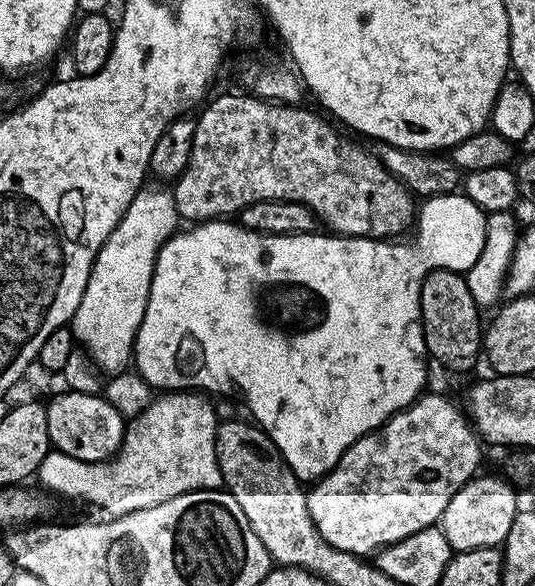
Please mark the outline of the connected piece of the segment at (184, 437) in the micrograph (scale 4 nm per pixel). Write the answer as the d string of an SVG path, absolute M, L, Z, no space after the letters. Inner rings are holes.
M167 392L162 396L156 397L148 404L147 409L141 411L140 414L130 419L129 425L126 427L123 436L123 443L119 445L119 453L115 455L113 460L108 460L105 462L82 462L73 456L62 454L60 450L52 449L51 453L45 456L45 460L41 460L41 464L39 465L39 472L37 475L37 482L40 482L38 485L42 487L44 491L52 490L53 493L64 494L64 496L67 498L84 498L85 501L92 502L93 505L100 506L100 508L103 510L111 510L107 512L110 512L115 516L126 514L128 510L144 510L146 506L161 504L173 496L181 496L190 490L218 490L223 486L223 477L219 471L217 456L215 455L216 425L217 415L215 413L215 408L210 397L204 396L199 392ZM118 494L120 500L124 503L114 502L114 500L111 499L117 497Z

